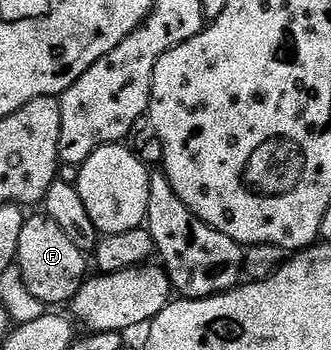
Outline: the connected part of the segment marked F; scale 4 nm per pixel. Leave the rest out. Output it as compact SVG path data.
M37 212L33 218L32 215L25 217L22 237L18 240L16 265L20 267L22 280L26 280L26 288L30 288L38 300L52 308L59 307L56 306L59 302L71 303L89 273L84 258L85 251L71 242L70 236L66 236L66 232L62 232L62 228L58 228L58 224L54 224L54 220L47 214Z

